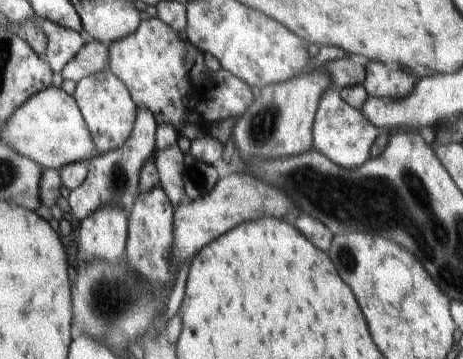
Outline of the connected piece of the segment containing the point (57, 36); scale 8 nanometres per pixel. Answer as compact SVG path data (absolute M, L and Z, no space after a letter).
M42 21L41 26L47 38L46 62L53 73L62 73L64 65L86 43L74 31L66 30L50 21Z

